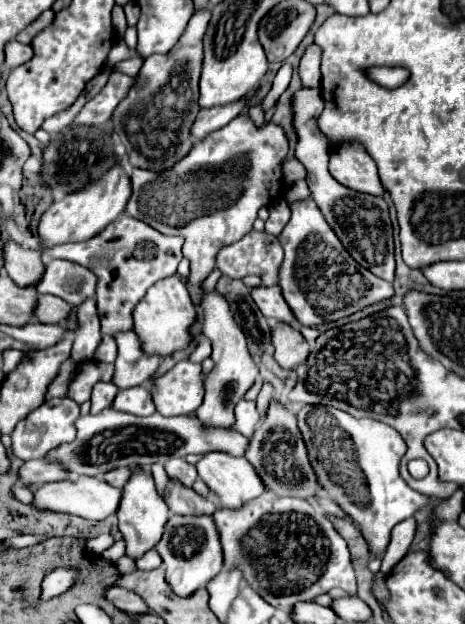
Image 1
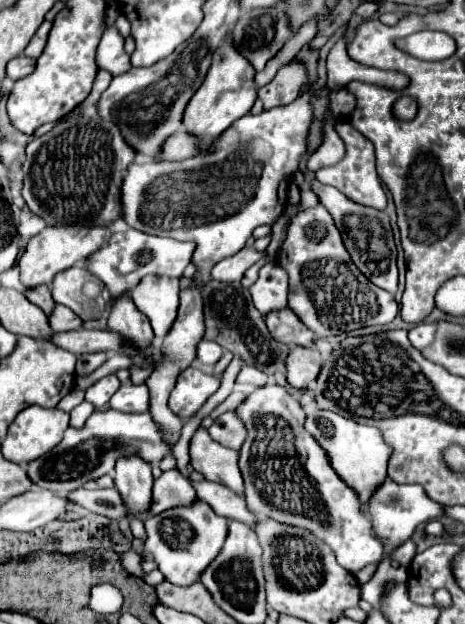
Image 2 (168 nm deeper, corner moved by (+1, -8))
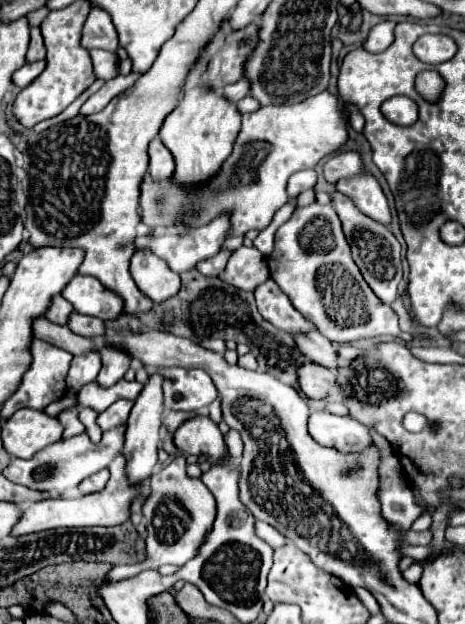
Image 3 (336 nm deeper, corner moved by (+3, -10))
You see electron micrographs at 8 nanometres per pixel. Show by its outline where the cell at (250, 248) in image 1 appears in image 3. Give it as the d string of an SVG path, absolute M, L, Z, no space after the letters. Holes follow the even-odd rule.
M271 278L255 290L255 300L257 300L257 308L259 308L261 316L265 320L273 322L273 326L277 326L279 330L285 330L293 336L317 330L317 326L313 322L303 318L301 312L297 312L293 308L289 298L285 298L285 294L281 294L281 288Z

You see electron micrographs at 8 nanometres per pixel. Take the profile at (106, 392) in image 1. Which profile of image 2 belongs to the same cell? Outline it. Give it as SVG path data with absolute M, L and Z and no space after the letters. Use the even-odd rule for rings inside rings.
M109 374L105 378L101 378L99 382L95 382L87 392L85 392L85 400L91 402L95 408L105 408L113 396L113 392L119 390L119 380L115 374Z

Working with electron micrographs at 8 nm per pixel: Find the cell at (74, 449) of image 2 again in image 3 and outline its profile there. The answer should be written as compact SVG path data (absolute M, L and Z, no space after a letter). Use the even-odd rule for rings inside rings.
M117 426L113 430L103 432L103 440L99 444L93 444L87 434L79 434L69 440L59 440L53 446L39 450L29 460L11 458L11 462L3 470L3 474L7 480L27 486L27 488L33 488L33 490L45 490L45 492L53 492L53 494L69 494L79 486L81 480L85 480L87 476L91 476L111 464L111 460L123 448L123 434L125 434L125 426Z

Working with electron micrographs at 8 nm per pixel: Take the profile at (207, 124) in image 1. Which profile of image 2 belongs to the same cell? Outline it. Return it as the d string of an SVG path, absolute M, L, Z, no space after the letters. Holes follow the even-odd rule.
M179 130L175 132L175 136L167 138L167 144L163 144L163 152L157 156L157 160L183 160L195 156L197 152L197 138L185 130Z

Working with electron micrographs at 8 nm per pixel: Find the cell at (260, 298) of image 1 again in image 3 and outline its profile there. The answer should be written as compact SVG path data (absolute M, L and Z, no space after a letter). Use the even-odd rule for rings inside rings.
M305 334L305 338L295 338L297 346L301 346L301 352L315 364L337 368L337 346L331 344L325 336L317 334Z

